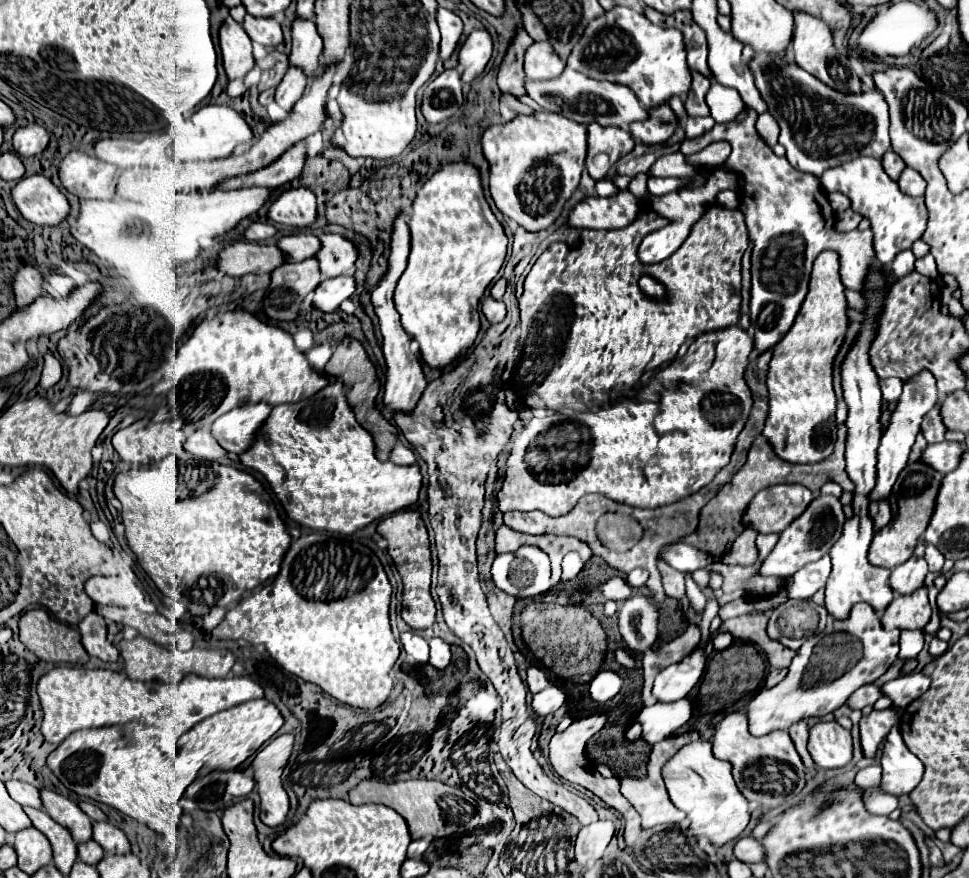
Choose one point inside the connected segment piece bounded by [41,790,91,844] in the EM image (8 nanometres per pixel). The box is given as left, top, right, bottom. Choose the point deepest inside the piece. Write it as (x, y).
(68, 814)

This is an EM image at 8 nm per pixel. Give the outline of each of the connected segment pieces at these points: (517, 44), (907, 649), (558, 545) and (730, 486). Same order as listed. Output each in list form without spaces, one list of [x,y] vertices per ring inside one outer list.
[[[515,30],[515,36],[511,38],[511,44],[507,46],[507,52],[501,60],[499,74],[497,74],[497,86],[501,92],[509,92],[513,96],[521,96],[523,92],[523,48],[531,44],[531,36],[527,36],[525,30]]]
[[[901,632],[901,652],[899,658],[917,658],[925,644],[923,632]]]
[[[541,534],[541,536],[529,536],[533,538],[533,542],[543,548],[543,552],[549,554],[551,558],[551,568],[553,568],[553,584],[561,582],[561,560],[567,552],[577,550],[581,554],[581,558],[587,562],[591,558],[591,550],[587,548],[587,544],[577,542],[569,536],[557,536],[557,534]]]
[[[841,424],[839,426],[839,440],[835,444],[835,452],[827,460],[821,460],[821,462],[815,462],[815,464],[791,464],[791,462],[781,460],[773,452],[773,448],[771,448],[771,444],[765,436],[757,436],[755,444],[749,450],[745,466],[735,474],[735,478],[731,482],[727,482],[719,490],[719,494],[711,502],[707,502],[703,506],[699,528],[695,530],[695,534],[691,534],[683,540],[687,544],[695,546],[695,548],[705,550],[711,556],[727,554],[731,550],[735,538],[745,530],[743,522],[741,522],[741,516],[747,510],[747,504],[751,502],[751,498],[759,490],[763,490],[767,486],[773,486],[773,484],[803,484],[811,492],[819,492],[821,486],[831,480],[831,482],[837,482],[845,492],[855,492],[855,484],[849,480],[849,476],[845,472],[845,438],[847,438],[847,426]]]

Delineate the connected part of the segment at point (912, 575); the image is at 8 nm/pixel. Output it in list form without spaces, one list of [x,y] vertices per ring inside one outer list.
[[[909,558],[905,564],[897,566],[891,570],[891,578],[889,578],[889,586],[893,592],[905,596],[905,594],[913,594],[917,588],[923,586],[923,580],[927,576],[927,562],[923,558]]]

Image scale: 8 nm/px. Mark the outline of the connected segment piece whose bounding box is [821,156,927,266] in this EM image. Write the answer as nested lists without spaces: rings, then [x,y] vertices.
[[[859,156],[851,162],[843,162],[823,172],[821,184],[827,194],[829,192],[845,194],[851,200],[851,206],[855,208],[855,212],[869,218],[871,230],[875,234],[873,244],[875,244],[877,260],[885,266],[891,266],[891,262],[895,260],[899,252],[909,250],[913,242],[919,240],[927,228],[927,206],[925,206],[923,196],[913,198],[913,196],[903,194],[897,182],[885,174],[881,160]]]

